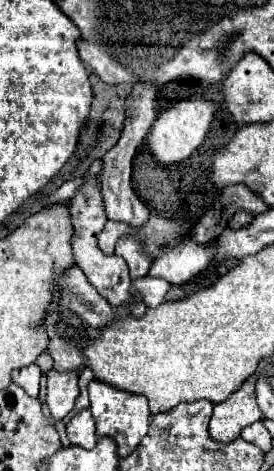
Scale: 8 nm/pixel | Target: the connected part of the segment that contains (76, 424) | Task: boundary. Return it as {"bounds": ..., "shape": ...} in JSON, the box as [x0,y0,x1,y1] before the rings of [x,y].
{"bounds":[66,410,96,450],"shape":[[[90,410],[78,412],[68,424],[66,424],[68,440],[74,446],[82,446],[86,450],[92,450],[96,444],[96,428],[94,428],[94,418]]]}

